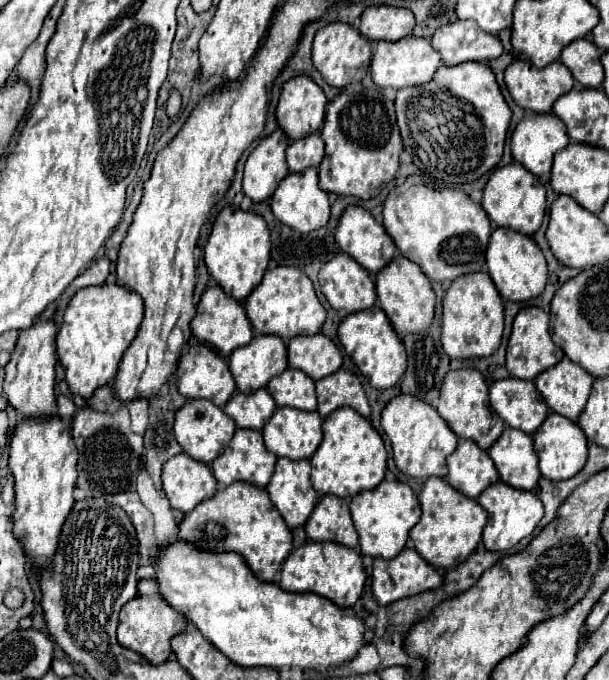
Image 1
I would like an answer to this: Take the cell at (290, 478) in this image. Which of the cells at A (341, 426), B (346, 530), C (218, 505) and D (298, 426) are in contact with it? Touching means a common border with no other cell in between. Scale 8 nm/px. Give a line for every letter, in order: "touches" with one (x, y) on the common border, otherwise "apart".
A: touches (311, 480)
B: touches (312, 511)
C: touches (277, 509)
D: touches (292, 459)

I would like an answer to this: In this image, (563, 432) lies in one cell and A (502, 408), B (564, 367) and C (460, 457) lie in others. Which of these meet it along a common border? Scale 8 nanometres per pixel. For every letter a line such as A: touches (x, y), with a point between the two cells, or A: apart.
A: touches (541, 424)
B: touches (563, 415)
C: apart

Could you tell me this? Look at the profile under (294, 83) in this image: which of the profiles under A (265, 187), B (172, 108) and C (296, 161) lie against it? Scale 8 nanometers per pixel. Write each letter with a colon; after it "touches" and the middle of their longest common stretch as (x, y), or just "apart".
A: touches (285, 133)
B: apart
C: touches (305, 135)

